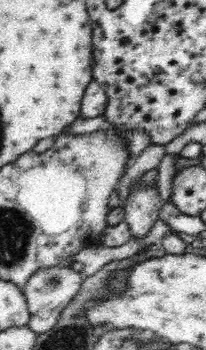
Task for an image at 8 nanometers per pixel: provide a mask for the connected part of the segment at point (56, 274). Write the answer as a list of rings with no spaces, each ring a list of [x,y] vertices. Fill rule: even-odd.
[[[70,265],[66,267],[50,267],[50,269],[42,267],[42,269],[36,270],[25,283],[24,289],[22,289],[24,296],[26,296],[28,310],[30,310],[30,321],[28,321],[27,326],[37,334],[50,331],[56,325],[64,308],[83,288],[82,281],[84,281],[85,277],[84,273],[74,271]]]

